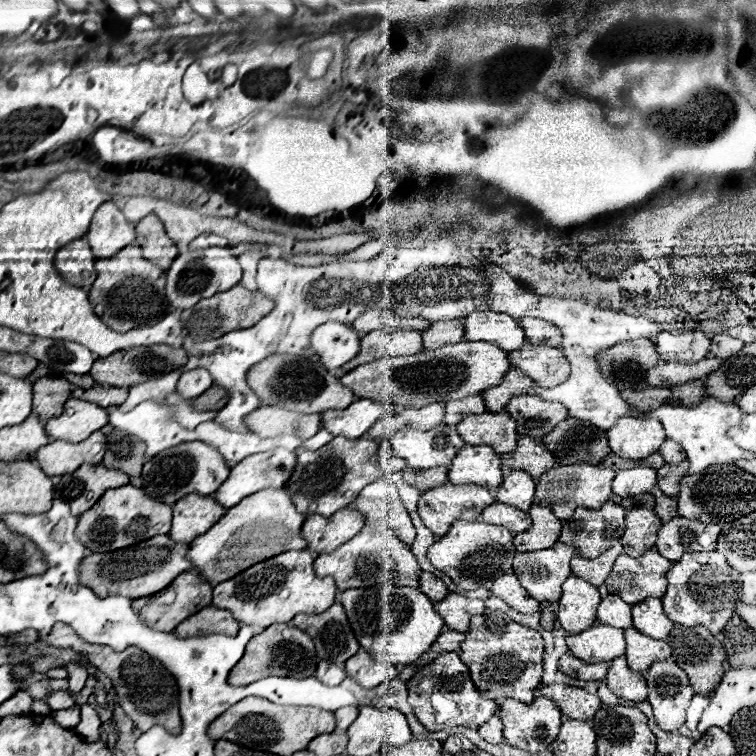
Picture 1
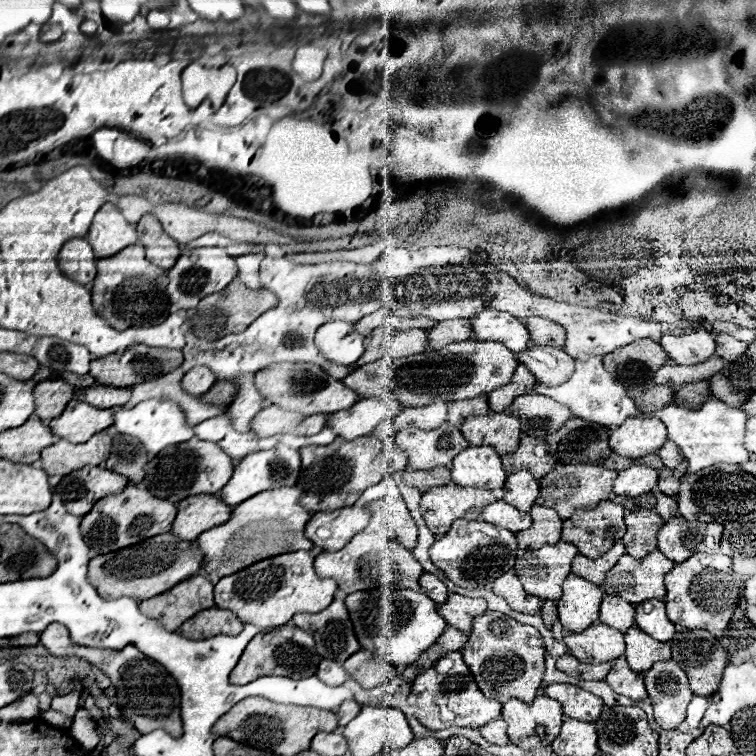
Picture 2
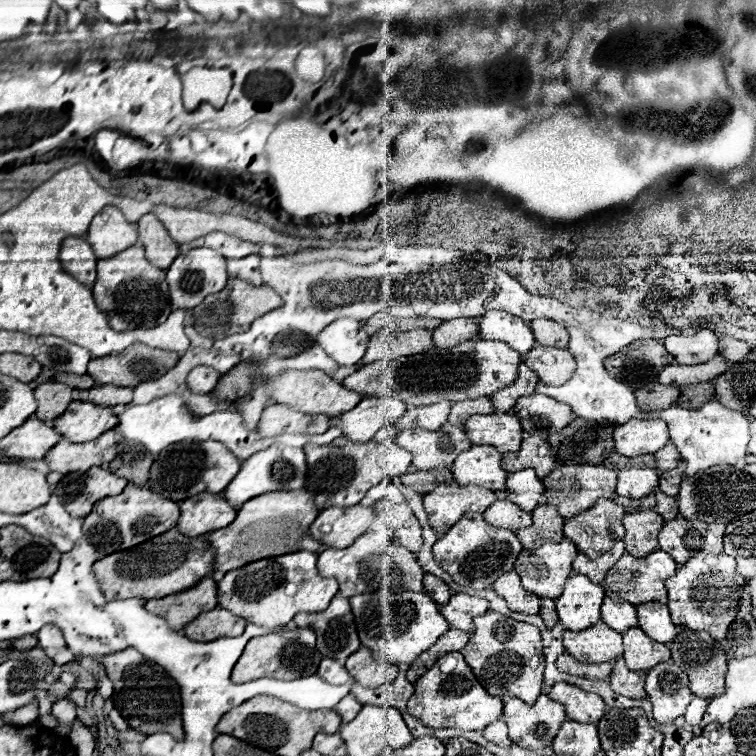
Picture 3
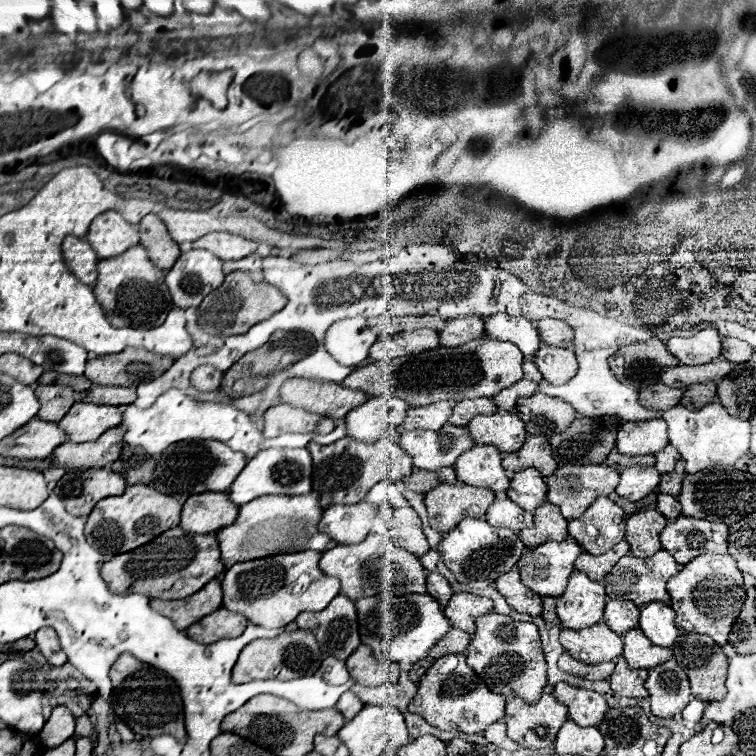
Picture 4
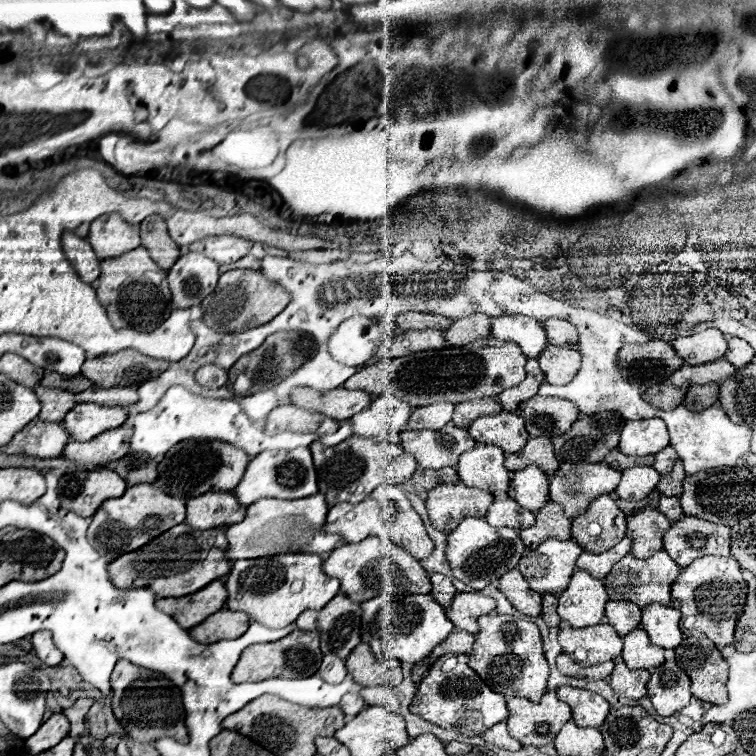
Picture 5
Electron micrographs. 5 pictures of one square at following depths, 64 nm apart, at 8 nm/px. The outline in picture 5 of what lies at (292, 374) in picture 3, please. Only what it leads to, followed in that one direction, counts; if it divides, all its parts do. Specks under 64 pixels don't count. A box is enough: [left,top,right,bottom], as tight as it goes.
[290,388,372,420]

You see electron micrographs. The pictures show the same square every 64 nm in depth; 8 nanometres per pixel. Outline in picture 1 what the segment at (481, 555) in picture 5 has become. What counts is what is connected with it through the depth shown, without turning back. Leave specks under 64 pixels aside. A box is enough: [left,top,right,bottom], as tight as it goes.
[428,520,516,590]

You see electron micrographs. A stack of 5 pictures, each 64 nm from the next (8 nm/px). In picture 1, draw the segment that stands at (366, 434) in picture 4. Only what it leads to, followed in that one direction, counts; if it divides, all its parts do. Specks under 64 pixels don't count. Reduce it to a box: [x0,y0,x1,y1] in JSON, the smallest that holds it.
[322,400,394,440]

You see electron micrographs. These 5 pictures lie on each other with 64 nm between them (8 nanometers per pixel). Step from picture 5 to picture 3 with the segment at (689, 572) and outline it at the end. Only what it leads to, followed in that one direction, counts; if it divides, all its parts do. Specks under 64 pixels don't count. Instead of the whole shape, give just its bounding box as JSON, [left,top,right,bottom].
[666,554,746,640]

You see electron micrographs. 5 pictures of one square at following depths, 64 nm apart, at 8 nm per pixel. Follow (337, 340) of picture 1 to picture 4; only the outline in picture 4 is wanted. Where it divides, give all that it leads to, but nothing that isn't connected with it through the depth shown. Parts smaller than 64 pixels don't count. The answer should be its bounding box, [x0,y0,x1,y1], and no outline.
[326,318,378,366]

